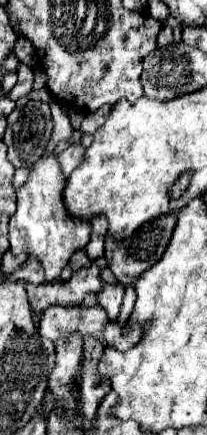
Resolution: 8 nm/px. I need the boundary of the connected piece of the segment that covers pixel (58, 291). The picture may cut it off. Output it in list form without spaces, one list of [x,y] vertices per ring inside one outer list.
[[[92,261],[90,267],[82,267],[72,273],[72,277],[64,283],[42,283],[42,285],[26,285],[30,305],[34,313],[42,313],[48,305],[72,305],[82,303],[88,293],[100,293],[104,281],[100,277],[100,267]]]

